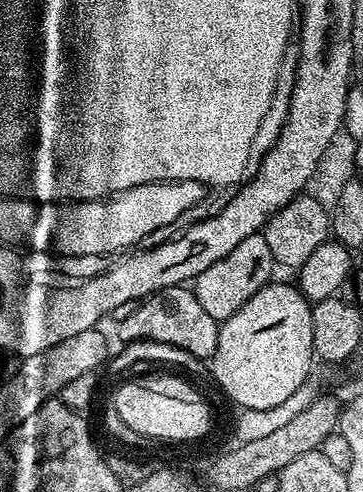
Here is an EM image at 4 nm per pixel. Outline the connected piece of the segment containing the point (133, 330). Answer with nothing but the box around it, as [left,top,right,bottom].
[115,284,219,360]

